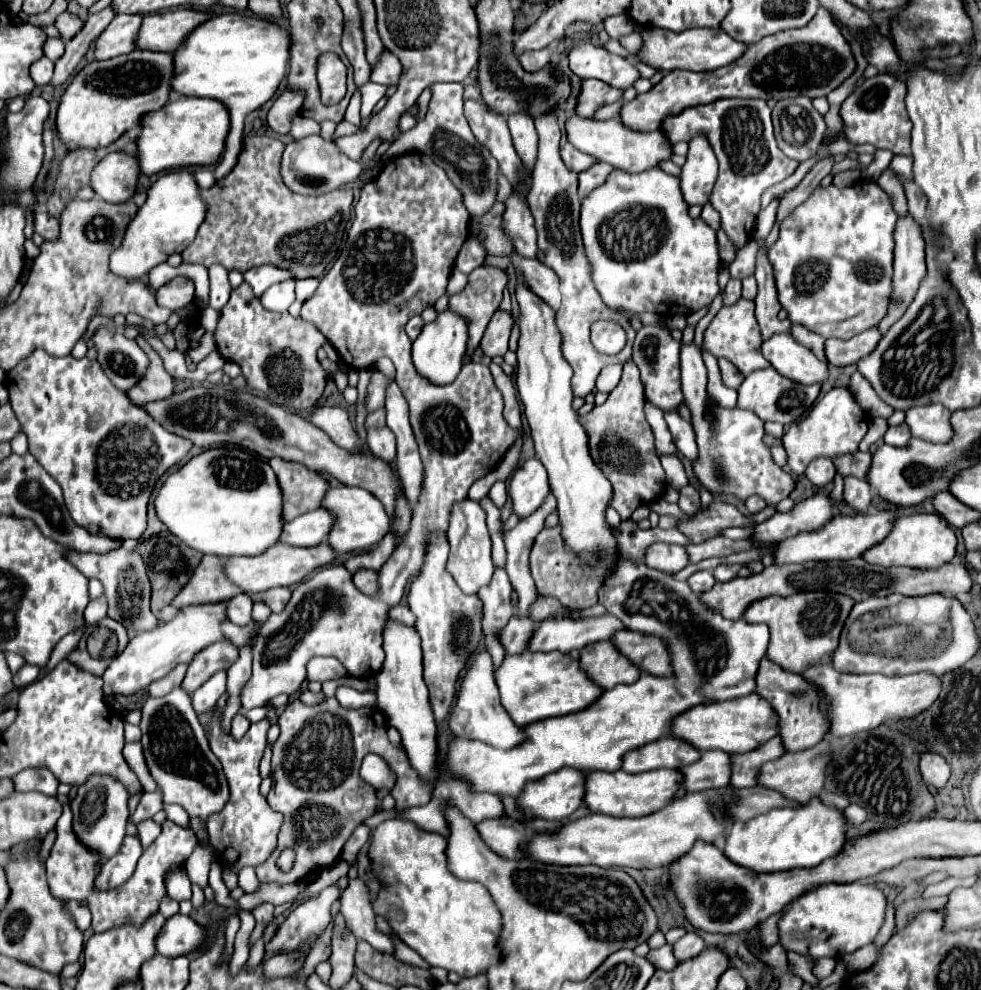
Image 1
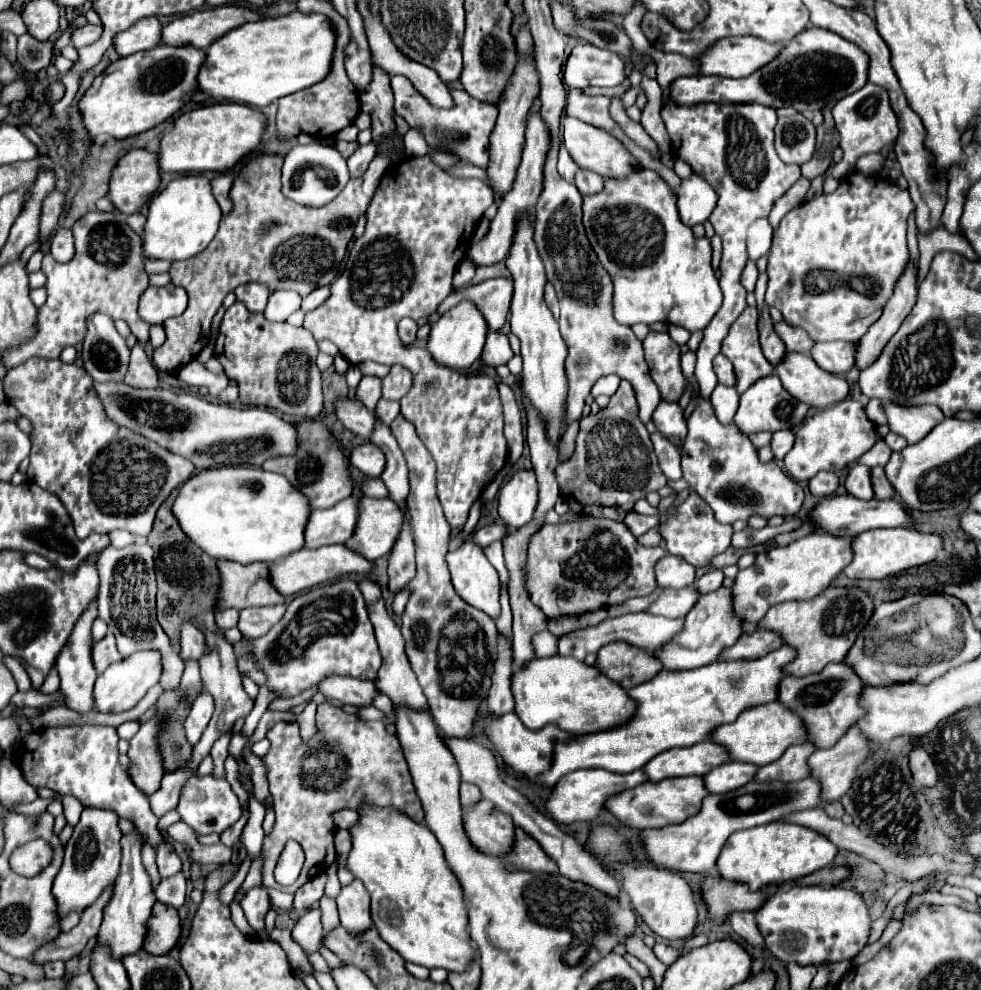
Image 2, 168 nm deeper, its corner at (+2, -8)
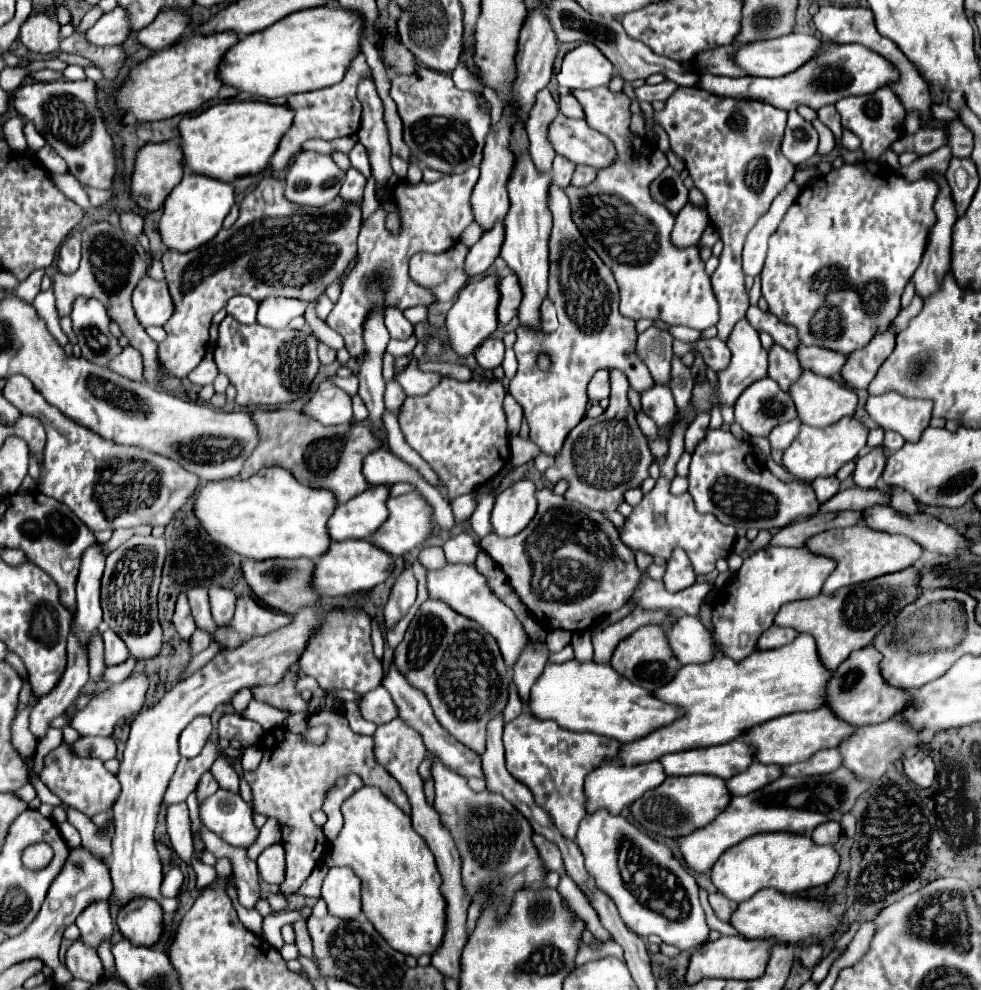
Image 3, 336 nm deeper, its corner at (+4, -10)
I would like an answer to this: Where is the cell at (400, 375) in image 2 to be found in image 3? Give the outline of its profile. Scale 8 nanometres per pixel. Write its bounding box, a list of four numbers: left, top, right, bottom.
[395,362,445,396]

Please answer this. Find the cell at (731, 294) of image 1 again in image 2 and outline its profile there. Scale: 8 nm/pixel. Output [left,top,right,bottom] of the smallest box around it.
[661,104,801,398]

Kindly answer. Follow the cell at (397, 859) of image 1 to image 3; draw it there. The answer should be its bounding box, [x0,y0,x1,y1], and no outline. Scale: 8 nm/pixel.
[325,786,445,956]

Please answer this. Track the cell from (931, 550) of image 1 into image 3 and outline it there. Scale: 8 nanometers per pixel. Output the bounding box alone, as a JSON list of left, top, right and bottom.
[803,524,923,594]

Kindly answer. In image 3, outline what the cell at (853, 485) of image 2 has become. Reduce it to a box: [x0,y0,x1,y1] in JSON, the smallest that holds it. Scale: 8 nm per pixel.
[853,448,885,488]

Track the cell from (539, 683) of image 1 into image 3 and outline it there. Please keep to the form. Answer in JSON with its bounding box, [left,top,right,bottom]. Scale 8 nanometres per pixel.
[529,660,683,744]

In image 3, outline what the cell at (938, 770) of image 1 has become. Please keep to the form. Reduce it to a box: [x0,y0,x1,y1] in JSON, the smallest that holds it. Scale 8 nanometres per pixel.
[903,750,937,788]

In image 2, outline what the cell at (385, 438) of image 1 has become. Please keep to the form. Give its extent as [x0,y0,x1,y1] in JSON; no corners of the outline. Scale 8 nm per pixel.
[335,398,375,440]

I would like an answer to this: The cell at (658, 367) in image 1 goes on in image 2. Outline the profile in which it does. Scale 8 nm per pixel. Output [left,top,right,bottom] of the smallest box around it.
[643,332,685,402]

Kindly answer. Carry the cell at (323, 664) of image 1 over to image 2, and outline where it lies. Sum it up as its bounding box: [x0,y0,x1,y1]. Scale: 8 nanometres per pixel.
[317,674,377,706]

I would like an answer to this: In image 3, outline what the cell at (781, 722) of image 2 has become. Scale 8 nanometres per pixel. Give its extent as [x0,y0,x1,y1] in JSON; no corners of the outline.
[743,708,857,766]

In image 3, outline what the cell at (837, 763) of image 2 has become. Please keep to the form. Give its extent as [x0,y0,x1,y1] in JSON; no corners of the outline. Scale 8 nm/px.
[839,718,923,780]

